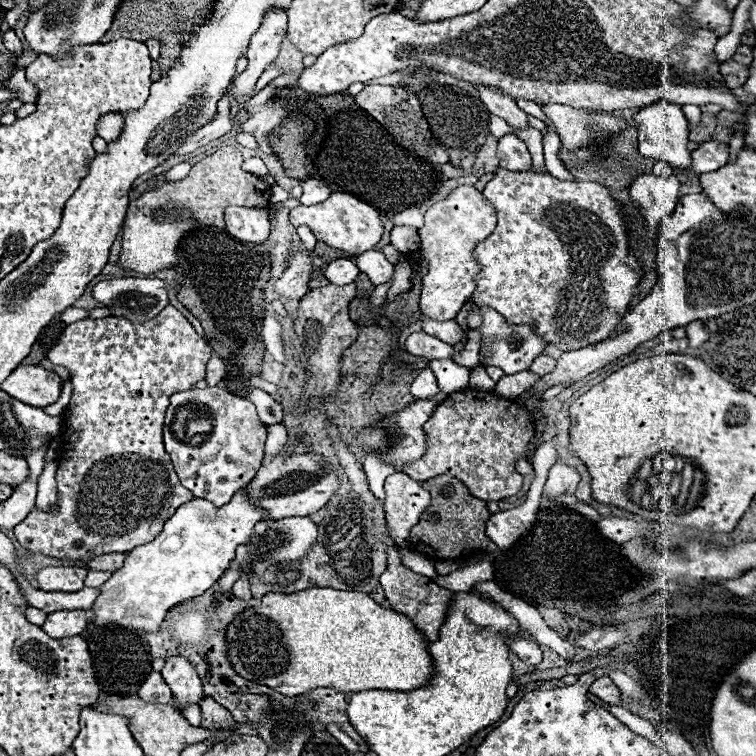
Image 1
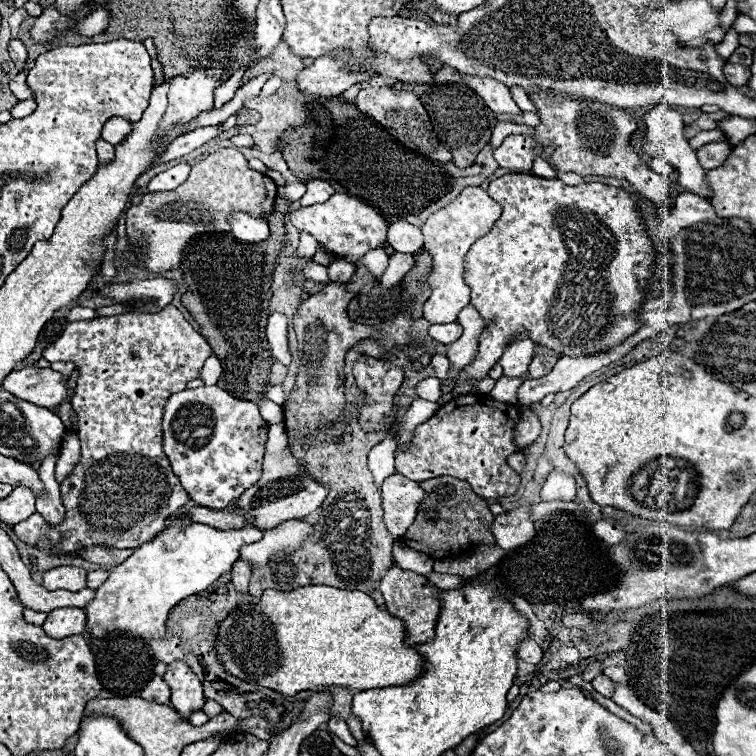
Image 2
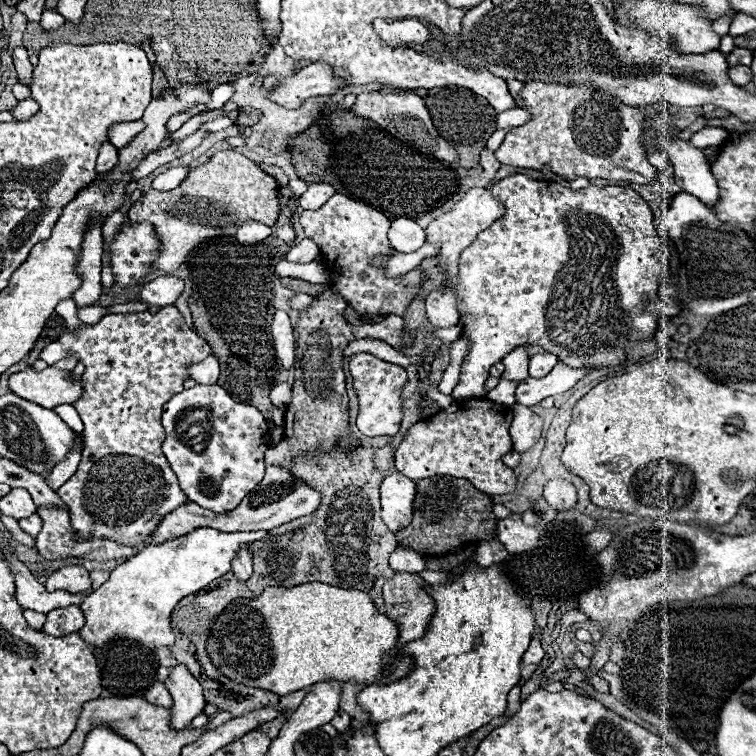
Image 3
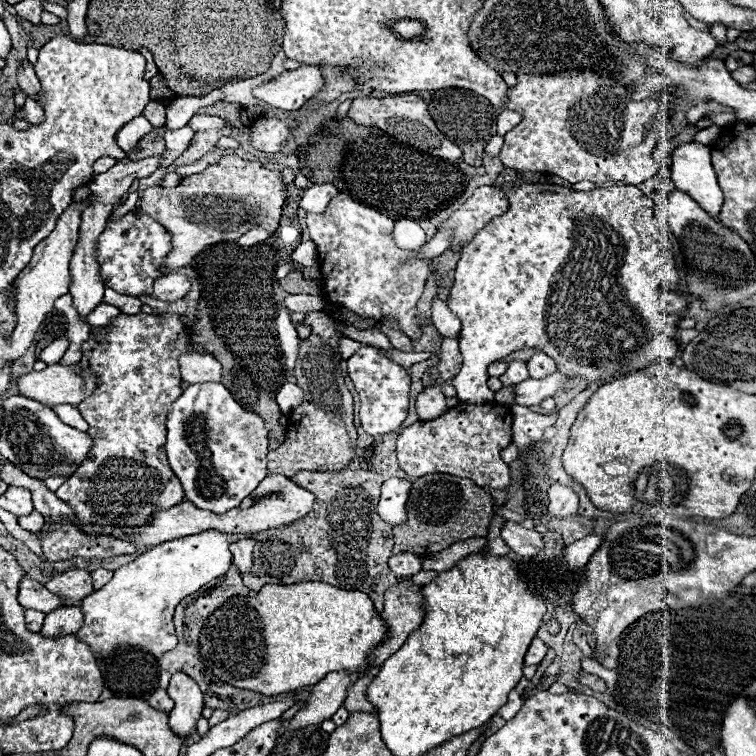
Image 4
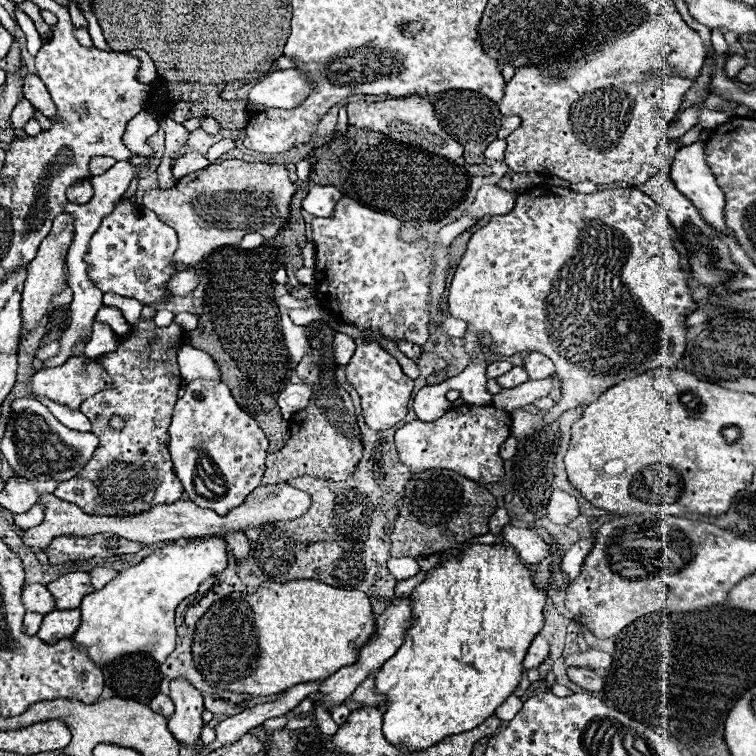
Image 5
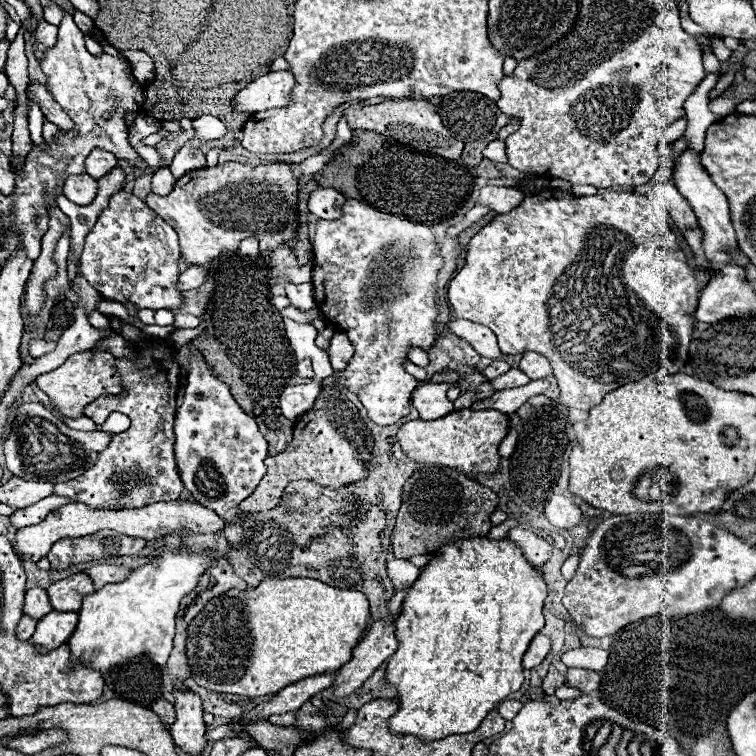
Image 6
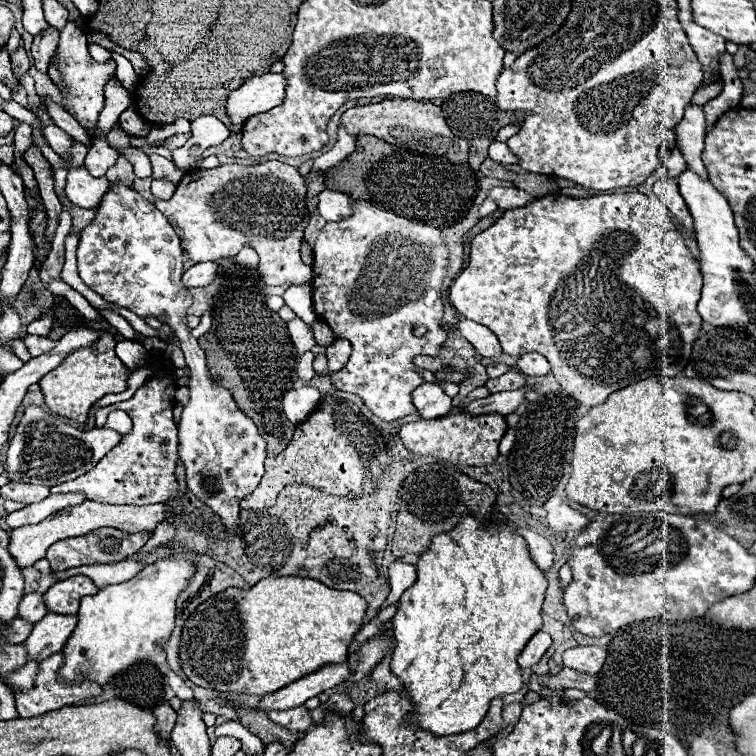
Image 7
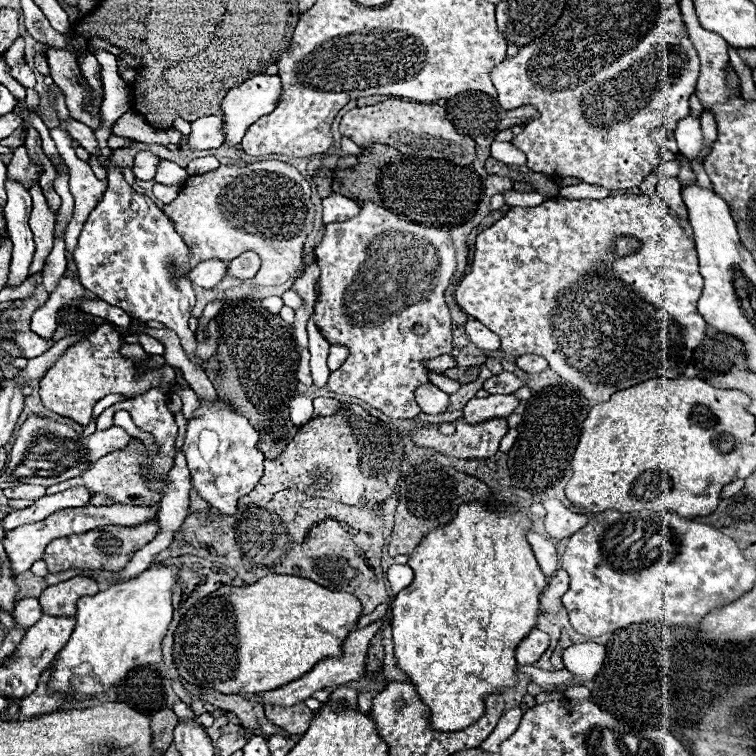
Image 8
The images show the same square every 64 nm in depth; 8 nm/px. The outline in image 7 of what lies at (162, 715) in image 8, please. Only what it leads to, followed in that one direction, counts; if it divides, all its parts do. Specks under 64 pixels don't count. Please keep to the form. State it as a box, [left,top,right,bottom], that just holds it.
[152,704,176,740]

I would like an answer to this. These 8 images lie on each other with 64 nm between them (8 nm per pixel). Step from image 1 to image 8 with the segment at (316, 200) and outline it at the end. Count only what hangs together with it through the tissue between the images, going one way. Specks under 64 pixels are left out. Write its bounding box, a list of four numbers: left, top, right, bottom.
[322,192,360,224]

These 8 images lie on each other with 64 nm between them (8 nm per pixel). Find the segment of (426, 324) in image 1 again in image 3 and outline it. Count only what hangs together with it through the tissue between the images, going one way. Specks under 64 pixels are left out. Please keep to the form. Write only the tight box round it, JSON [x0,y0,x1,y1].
[434,326,462,342]

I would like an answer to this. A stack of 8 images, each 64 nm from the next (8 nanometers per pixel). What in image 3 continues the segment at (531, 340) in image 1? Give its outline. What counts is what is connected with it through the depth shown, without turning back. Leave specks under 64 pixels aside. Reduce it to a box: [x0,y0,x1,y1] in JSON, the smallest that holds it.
[502,346,530,382]

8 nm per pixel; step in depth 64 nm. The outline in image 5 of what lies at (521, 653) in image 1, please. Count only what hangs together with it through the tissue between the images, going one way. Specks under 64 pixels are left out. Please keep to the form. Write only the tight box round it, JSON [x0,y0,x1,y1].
[524,634,548,668]

